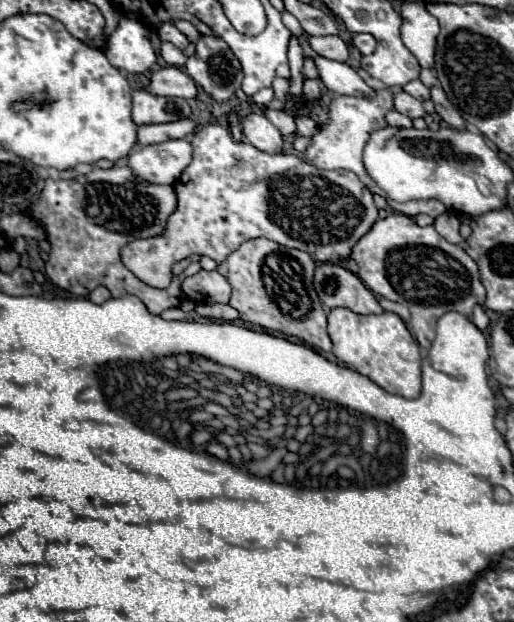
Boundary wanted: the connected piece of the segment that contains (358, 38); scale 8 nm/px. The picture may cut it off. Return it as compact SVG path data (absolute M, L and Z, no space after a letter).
M354 34L352 44L362 52L362 54L372 54L376 48L376 38L372 34Z

